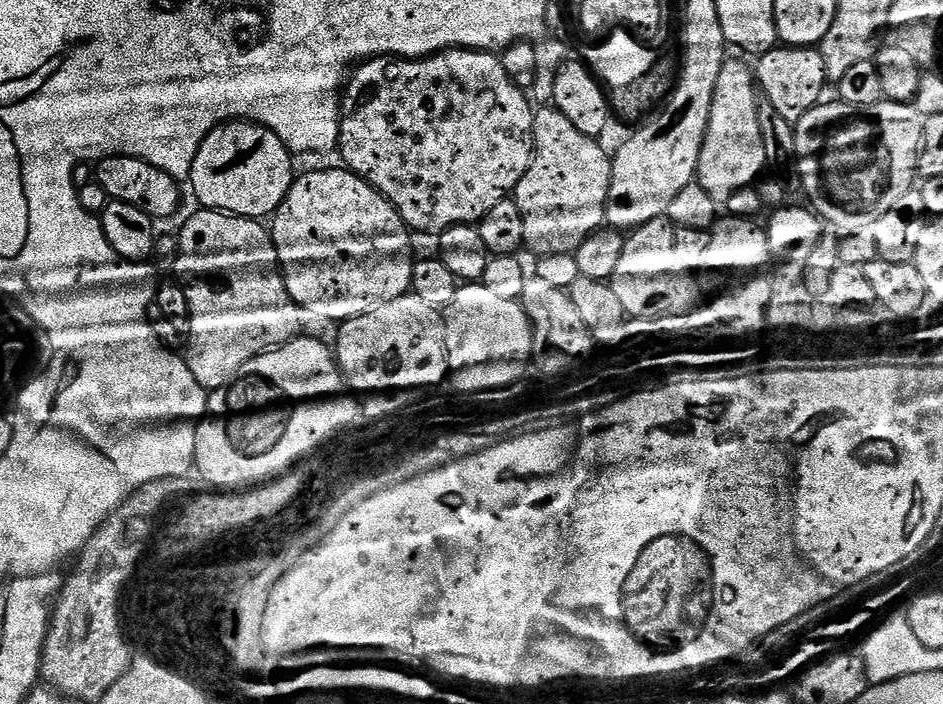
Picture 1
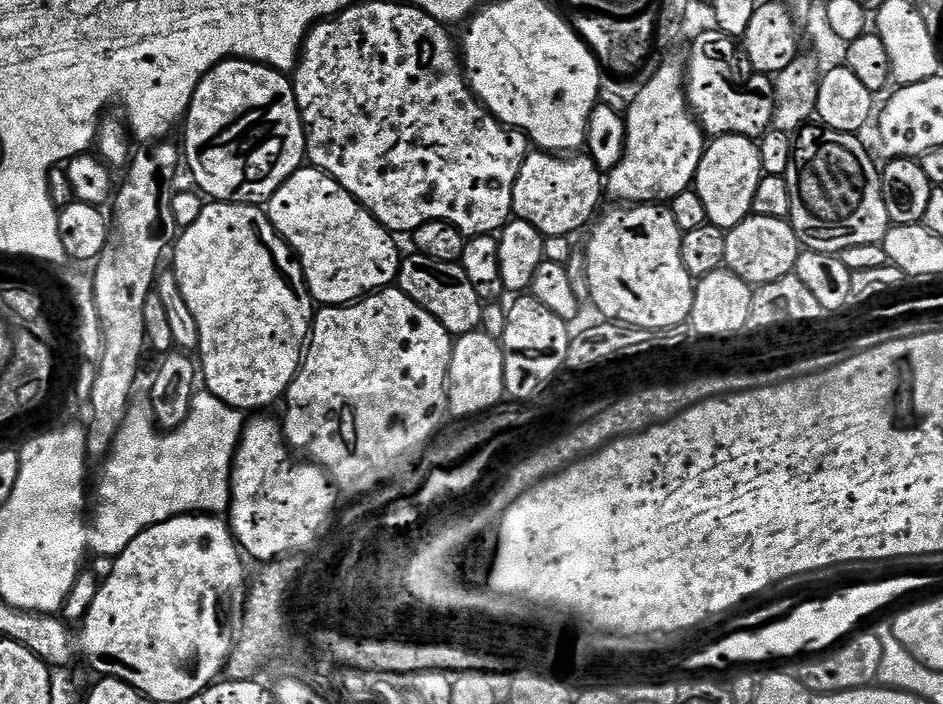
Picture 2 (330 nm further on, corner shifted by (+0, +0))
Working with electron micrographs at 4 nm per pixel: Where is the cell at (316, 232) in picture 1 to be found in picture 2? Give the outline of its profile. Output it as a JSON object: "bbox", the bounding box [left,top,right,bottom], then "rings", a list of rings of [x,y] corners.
{"bbox":[266,166,402,306],"rings":[[[311,166],[300,167],[293,176],[286,178],[286,182],[282,182],[282,186],[278,186],[278,190],[266,202],[266,211],[268,214],[268,221],[276,228],[276,233],[288,244],[292,249],[297,260],[300,261],[300,268],[304,272],[304,281],[308,283],[308,293],[312,296],[313,301],[320,306],[343,306],[345,304],[354,304],[358,300],[363,300],[365,296],[372,295],[373,292],[380,291],[381,288],[387,288],[397,283],[400,274],[400,262],[402,259],[402,252],[396,249],[393,233],[388,229],[383,228],[376,219],[371,216],[361,206],[359,202],[351,194],[346,191],[341,184],[334,178],[330,178],[320,168]]]}

